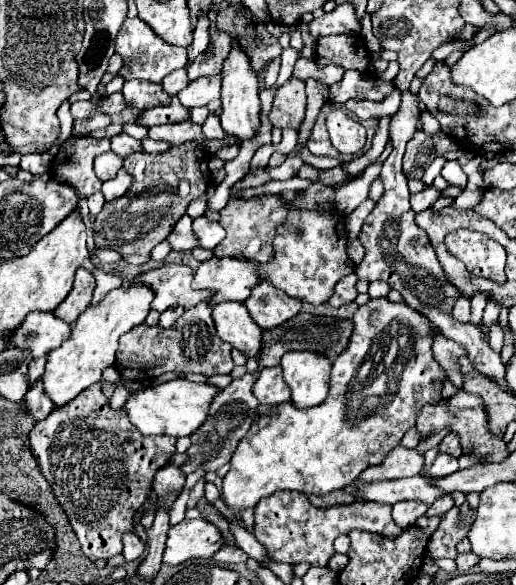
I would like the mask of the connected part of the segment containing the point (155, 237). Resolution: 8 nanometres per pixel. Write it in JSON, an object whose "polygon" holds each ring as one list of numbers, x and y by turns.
{"polygon":[[184,142,180,146,174,146,166,154,144,154,136,152,124,158,124,170,132,176,132,188,126,196,116,198,110,202,112,218,102,224,100,230,96,230,94,240,98,248,112,248,116,250,124,262,128,264,144,264,150,260,150,250,160,244,174,228,174,224,180,220,180,216,186,212,186,206,190,202,178,198,178,180,188,178,192,184,192,200,202,196,210,186,210,170,208,170,210,154,202,150,196,142]]}

